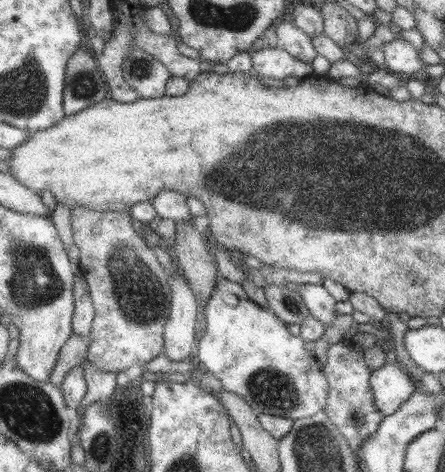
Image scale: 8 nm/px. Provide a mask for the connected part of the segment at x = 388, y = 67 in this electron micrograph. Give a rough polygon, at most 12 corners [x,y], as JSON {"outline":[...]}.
{"outline":[[408,41],[383,44],[387,72],[419,77],[424,63]]}

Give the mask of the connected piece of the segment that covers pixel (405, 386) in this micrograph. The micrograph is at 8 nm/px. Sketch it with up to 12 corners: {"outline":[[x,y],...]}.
{"outline":[[391,358],[370,372],[375,407],[393,414],[416,391]]}

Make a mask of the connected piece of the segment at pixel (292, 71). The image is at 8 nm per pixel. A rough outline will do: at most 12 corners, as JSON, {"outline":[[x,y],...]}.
{"outline":[[281,46],[251,50],[254,74],[283,80],[304,78],[310,64],[301,63]]}

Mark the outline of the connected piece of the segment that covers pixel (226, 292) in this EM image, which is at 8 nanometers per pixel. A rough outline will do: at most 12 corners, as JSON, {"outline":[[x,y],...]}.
{"outline":[[221,278],[197,371],[256,414],[323,411],[328,385],[299,335]]}

